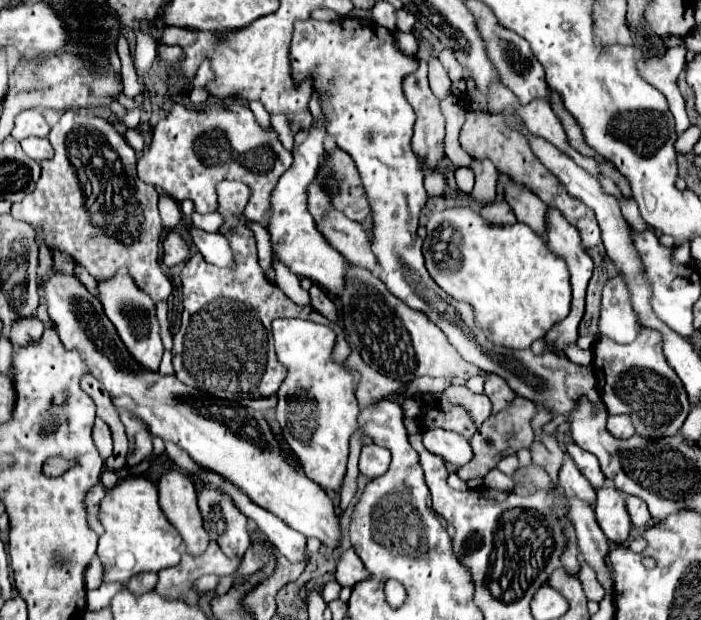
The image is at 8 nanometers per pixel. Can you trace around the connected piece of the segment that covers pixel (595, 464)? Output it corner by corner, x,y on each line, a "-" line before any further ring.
569,443
569,445
567,445
567,453
571,455
571,459
575,461
577,469
587,477
587,481
589,481
595,489
599,489
599,487
605,483
605,477
603,477
601,469
599,469
599,461
597,461
595,455
591,455
589,451
583,451
583,449
581,449
579,445
575,445
575,443

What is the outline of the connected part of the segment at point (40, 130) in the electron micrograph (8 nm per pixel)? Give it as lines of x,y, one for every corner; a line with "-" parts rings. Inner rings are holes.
29,109
29,111
23,111
15,117
15,127
13,127
13,137
17,141
25,139
25,137
47,137
49,133
49,125
45,121
45,117
41,115
41,111
37,109

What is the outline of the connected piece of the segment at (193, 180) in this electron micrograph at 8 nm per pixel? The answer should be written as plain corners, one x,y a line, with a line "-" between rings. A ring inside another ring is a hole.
177,103
153,129
151,147
137,163
137,175
145,183
161,187
175,201
191,199
199,213
213,213
215,185
219,181
241,181
251,189
245,209
247,219
251,219
251,211
267,207
267,185
273,185
275,177
281,177
291,167
291,153
287,151
287,157
279,157
281,151
283,145
277,133
261,129
247,105
233,103
219,111
207,105
195,111
-
249,151
251,155
245,155

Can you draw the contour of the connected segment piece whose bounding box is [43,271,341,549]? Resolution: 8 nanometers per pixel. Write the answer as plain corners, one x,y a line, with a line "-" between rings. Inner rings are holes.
53,271
51,279
47,279
43,283
43,293
45,293
45,299
47,299
47,307
49,307
47,309
49,317
57,325
61,341
65,343
67,349
77,347
77,351
81,353
83,361
87,363
91,375
105,385
107,393
111,395
111,399
117,407
125,407
133,415
143,419
149,425
151,433
161,435
163,441
177,443
181,449
185,449
191,455
191,459
195,463
201,463
203,467
227,477
251,501
255,501
259,507
277,515
291,529
303,533
305,537
315,537
331,549
337,549
341,545
341,525
339,525
339,517
335,513
335,507
333,507
331,499
327,497
327,493
317,483
307,479
301,469
295,469
295,467
287,465
285,455
279,449
279,445
273,437
273,431
271,431
269,423
265,421
265,417
261,415
261,411
251,409
251,407
243,407
239,401
217,399
215,395
203,393
199,389
189,389
175,375
163,377
159,373
143,369
127,353
123,341
119,339
119,335
113,327
113,323
103,313
103,305
99,303
99,299
93,297
75,275
63,275
63,273

